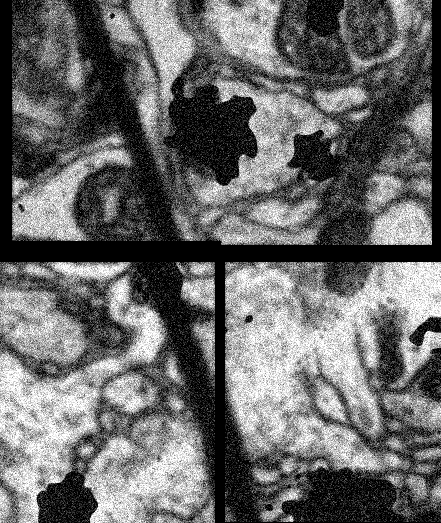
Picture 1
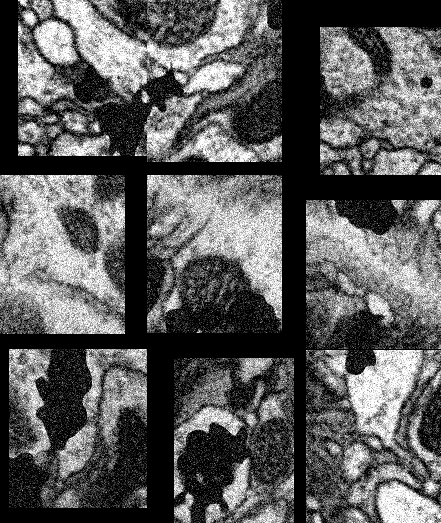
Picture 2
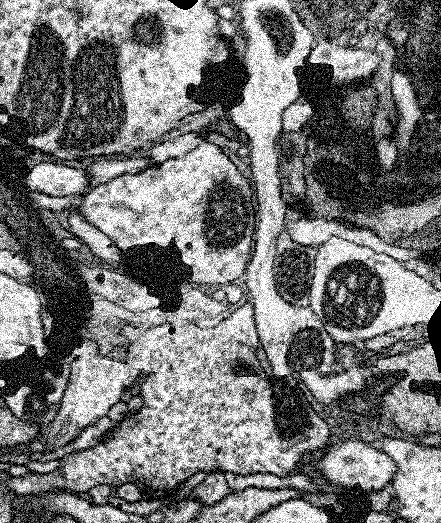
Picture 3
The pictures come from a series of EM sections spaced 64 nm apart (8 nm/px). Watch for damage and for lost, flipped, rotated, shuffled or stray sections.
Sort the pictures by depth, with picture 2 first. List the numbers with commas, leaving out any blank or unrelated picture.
2, 1, 3

